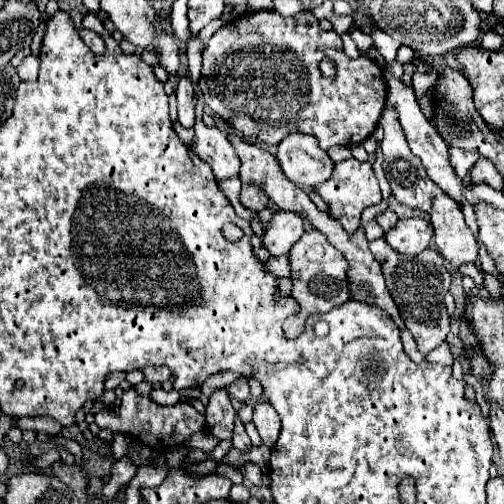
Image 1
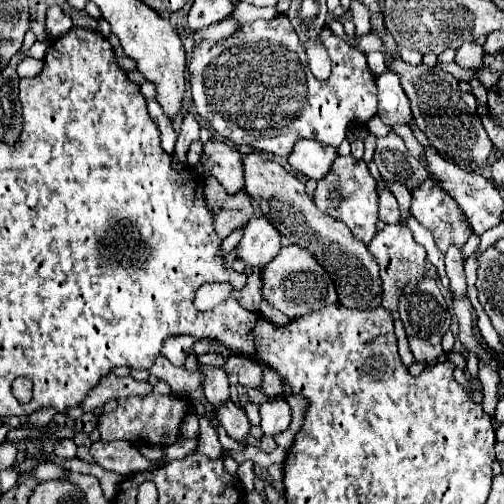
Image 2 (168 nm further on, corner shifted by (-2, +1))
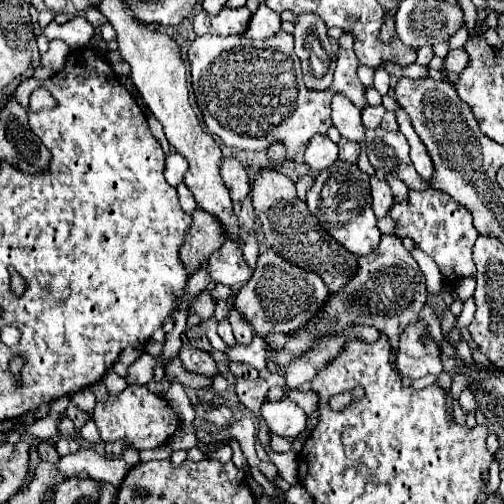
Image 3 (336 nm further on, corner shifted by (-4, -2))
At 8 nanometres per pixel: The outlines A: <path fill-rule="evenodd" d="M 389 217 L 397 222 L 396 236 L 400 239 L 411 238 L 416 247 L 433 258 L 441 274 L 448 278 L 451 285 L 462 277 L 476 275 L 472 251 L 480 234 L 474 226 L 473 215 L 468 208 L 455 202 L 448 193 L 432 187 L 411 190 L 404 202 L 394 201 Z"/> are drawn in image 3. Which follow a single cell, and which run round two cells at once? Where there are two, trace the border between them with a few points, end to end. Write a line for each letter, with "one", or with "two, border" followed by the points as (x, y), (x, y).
A: one

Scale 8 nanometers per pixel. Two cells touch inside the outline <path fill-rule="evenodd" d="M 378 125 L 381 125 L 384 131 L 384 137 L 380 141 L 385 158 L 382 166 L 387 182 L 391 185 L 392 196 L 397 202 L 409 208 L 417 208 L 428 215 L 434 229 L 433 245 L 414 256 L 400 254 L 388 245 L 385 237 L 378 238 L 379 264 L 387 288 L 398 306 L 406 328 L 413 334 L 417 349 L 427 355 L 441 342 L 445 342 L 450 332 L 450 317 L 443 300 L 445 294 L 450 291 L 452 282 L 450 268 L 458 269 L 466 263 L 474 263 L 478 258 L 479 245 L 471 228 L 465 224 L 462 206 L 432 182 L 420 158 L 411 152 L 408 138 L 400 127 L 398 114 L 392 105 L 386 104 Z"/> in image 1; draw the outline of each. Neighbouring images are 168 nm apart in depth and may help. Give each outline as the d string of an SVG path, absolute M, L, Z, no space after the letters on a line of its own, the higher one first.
M386 104L378 125L381 125L384 131L384 137L380 141L385 158L382 166L387 182L391 185L392 196L397 199L397 202L409 206L409 208L417 208L430 217L434 229L433 246L439 250L445 260L448 260L450 267L458 269L466 263L474 263L478 258L479 245L471 228L465 224L461 211L462 206L454 198L444 194L443 190L439 189L439 186L428 177L420 158L411 152L408 138L405 137L404 131L400 127L398 114L392 105Z
M384 238L379 239L379 264L391 297L398 306L406 328L413 334L417 349L429 354L441 342L446 341L450 332L450 317L445 308L445 294L449 292L452 280L450 265L435 246L427 247L422 253L410 256L400 254L388 245Z

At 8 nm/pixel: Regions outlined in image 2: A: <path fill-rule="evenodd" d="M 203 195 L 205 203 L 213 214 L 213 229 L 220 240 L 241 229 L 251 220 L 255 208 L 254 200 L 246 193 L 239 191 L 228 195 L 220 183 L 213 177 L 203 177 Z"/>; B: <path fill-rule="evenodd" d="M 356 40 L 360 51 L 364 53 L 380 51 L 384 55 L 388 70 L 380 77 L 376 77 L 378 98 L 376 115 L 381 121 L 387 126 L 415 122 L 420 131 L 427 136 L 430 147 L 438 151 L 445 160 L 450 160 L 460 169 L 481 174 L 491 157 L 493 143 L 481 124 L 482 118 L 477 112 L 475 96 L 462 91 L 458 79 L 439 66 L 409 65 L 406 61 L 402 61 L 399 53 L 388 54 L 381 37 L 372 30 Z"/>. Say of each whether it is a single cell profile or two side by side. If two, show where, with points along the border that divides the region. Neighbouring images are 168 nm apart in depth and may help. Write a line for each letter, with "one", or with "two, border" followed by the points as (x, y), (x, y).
A: one
B: two, border (388, 70), (390, 69), (399, 78), (400, 86), (408, 99), (414, 121)

